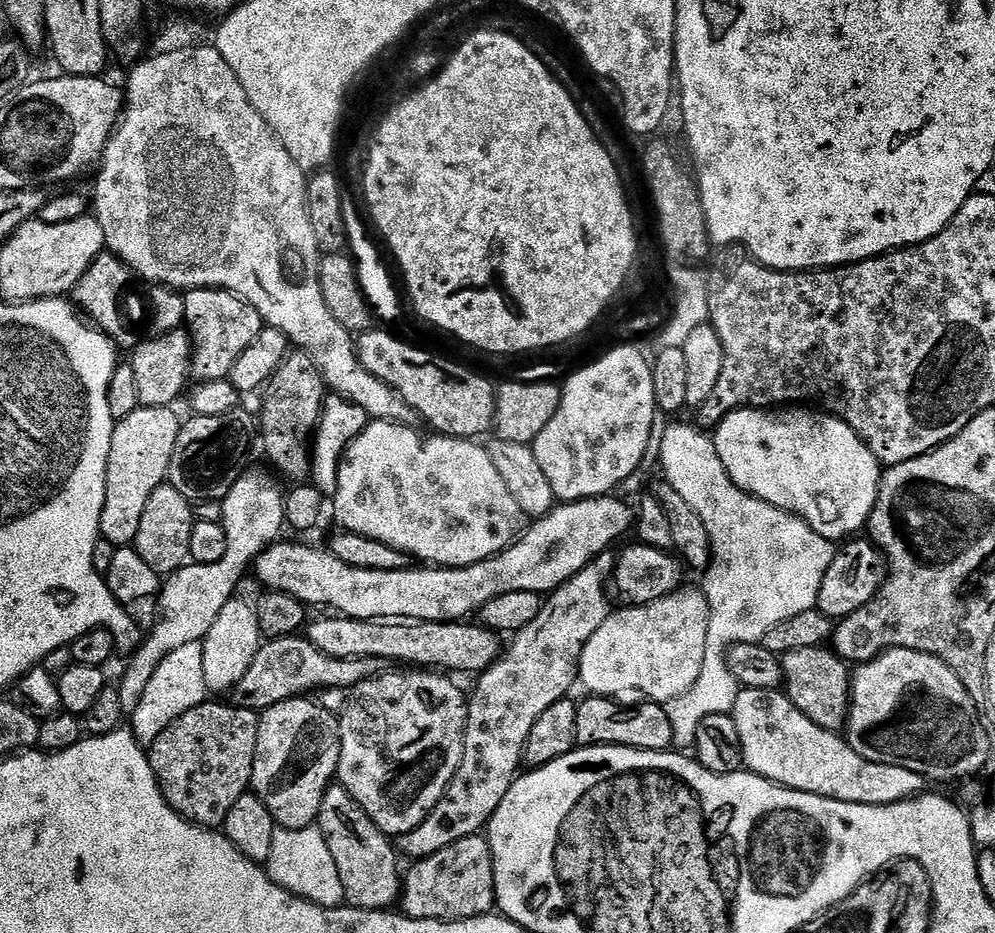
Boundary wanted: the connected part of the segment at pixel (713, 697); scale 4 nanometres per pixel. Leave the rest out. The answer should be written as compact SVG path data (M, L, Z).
M695 423L692 424L672 424L658 436L660 464L664 467L663 479L671 488L678 490L678 494L682 494L682 498L686 498L690 506L694 506L694 514L702 518L702 526L706 526L712 547L712 558L703 573L705 576L704 584L702 583L702 591L708 599L710 610L706 630L706 658L702 658L702 670L694 686L690 686L686 694L669 700L666 704L672 742L680 750L695 749L698 726L702 726L705 718L714 714L727 716L732 711L741 687L728 669L728 649L736 644L759 644L774 626L778 626L778 622L786 622L786 618L794 618L815 608L822 578L826 578L826 570L830 562L834 562L838 551L833 541L822 538L822 534L814 531L793 512L770 506L770 502L762 502L756 496L743 492L732 481L730 474L726 474L726 466L722 466L722 458L718 458L715 439Z

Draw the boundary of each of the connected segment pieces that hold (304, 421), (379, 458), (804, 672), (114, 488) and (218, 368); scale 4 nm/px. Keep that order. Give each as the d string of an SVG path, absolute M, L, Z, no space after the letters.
M299 350L289 351L263 389L262 395L264 395L264 405L260 408L258 436L259 439L260 436L264 439L264 452L268 455L269 462L273 464L271 467L285 481L286 479L292 480L291 482L307 481L312 474L310 441L324 409L326 395L324 373L308 353Z
M372 420L368 427L358 434L356 439L348 445L346 459L341 463L340 473L338 474L338 486L334 503L336 503L336 520L341 529L346 532L353 532L356 535L365 536L368 539L377 540L388 547L396 548L397 551L404 553L409 558L415 558L428 566L439 566L442 568L461 568L470 566L474 562L482 562L486 558L495 556L497 552L508 547L513 540L521 535L522 525L526 517L521 512L518 502L514 502L514 494L506 490L506 482L502 482L502 474L498 474L498 469L494 466L492 456L487 447L472 438L461 438L458 436L441 436L439 434L429 435L429 440L424 441L416 433L415 427L407 424L393 424L391 420Z
M827 647L794 650L782 656L782 688L790 702L794 702L810 722L834 733L845 727L848 718L850 672L844 668L847 668L845 661Z
M141 406L130 414L130 418L115 421L106 466L106 502L100 519L101 537L115 546L135 545L146 502L150 502L150 494L168 479L170 458L182 427L181 417L176 417L172 411L171 407Z
M193 288L184 292L184 301L186 302L184 323L188 335L192 337L191 375L200 382L229 379L234 362L238 362L238 358L242 356L242 350L246 350L246 346L250 346L250 342L254 342L254 338L258 338L258 334L266 327L264 319L247 300L222 288Z

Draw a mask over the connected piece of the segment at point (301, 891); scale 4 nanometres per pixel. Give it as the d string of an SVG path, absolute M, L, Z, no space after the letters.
M277 827L266 871L279 888L284 888L292 896L307 900L309 904L323 908L338 908L344 904L342 878L338 878L338 866L334 866L330 846L326 846L326 838L322 838L319 827L298 830Z

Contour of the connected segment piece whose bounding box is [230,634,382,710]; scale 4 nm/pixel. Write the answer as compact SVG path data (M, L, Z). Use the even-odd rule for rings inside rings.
M300 634L283 636L277 640L261 643L254 662L250 662L250 670L242 674L242 678L232 689L230 700L238 708L263 710L278 702L300 698L305 694L316 694L323 689L351 690L363 680L377 675L381 668L382 664L379 660L330 658L330 654L322 654Z

